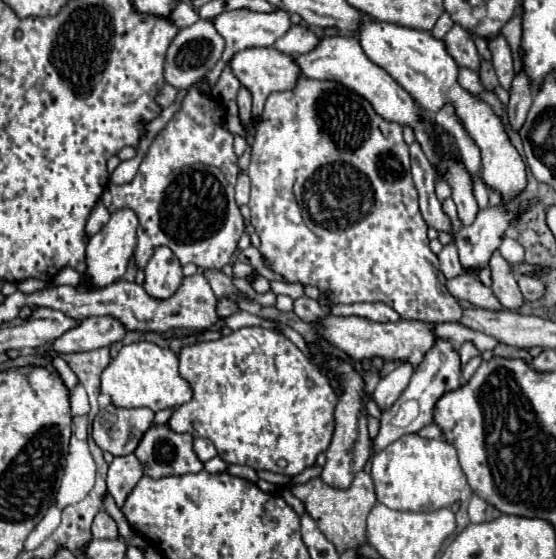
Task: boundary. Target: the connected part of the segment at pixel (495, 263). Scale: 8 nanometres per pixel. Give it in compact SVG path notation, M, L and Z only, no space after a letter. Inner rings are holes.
M498 250L490 258L490 272L492 272L492 292L502 304L502 308L518 310L524 298L516 284L516 274L512 272L512 264L506 262Z

